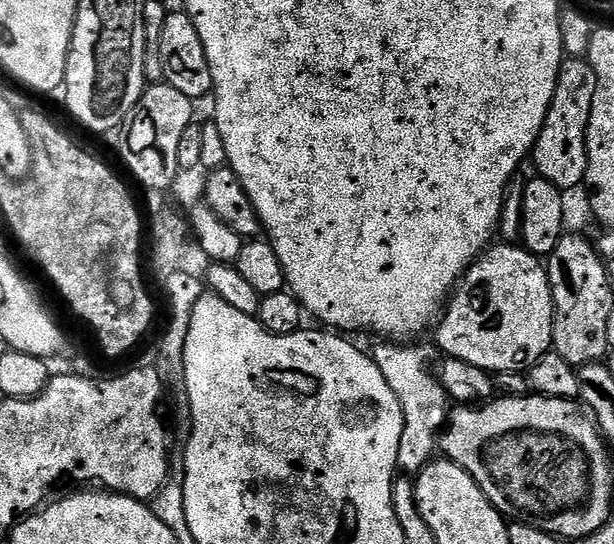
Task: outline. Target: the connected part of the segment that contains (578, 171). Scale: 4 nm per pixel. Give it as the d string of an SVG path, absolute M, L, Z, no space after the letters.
M566 58L560 66L556 90L544 126L534 144L532 161L534 172L552 182L558 188L569 190L586 179L588 170L588 150L586 149L586 131L592 114L592 98L596 94L596 74L589 59Z

